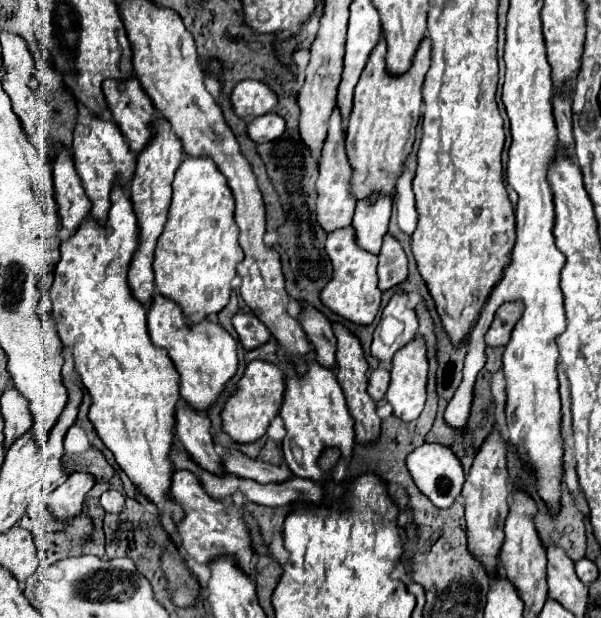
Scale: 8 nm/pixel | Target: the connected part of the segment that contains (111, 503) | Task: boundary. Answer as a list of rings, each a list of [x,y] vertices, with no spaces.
[[[107,490],[101,496],[101,506],[105,512],[121,512],[125,508],[125,496],[117,490]]]

